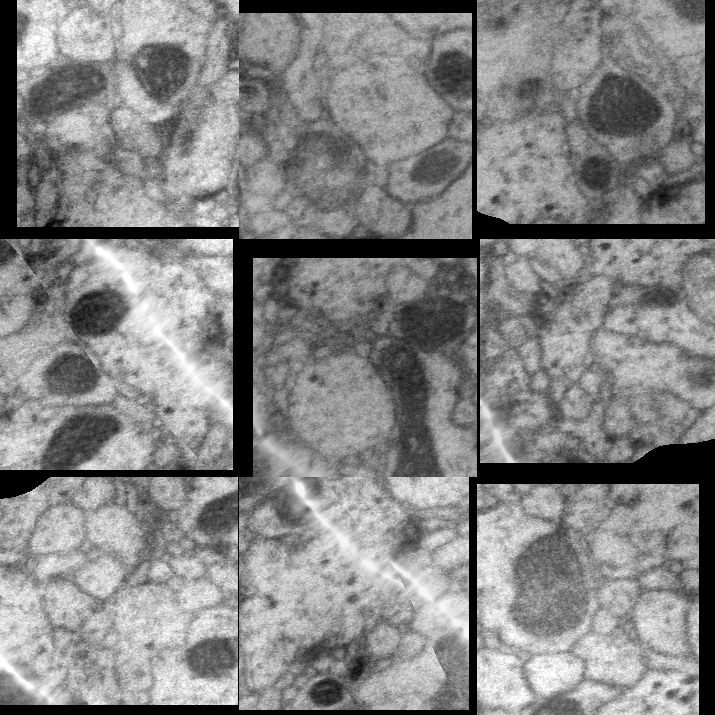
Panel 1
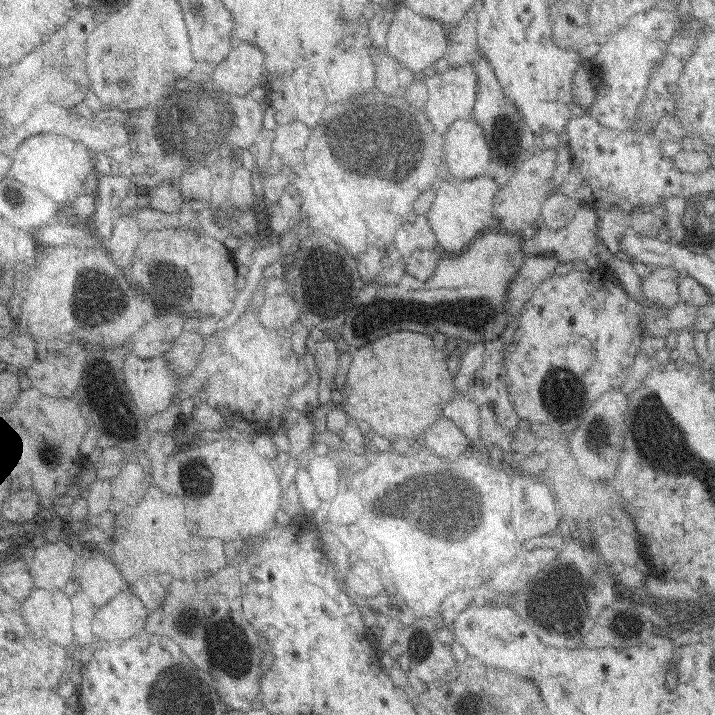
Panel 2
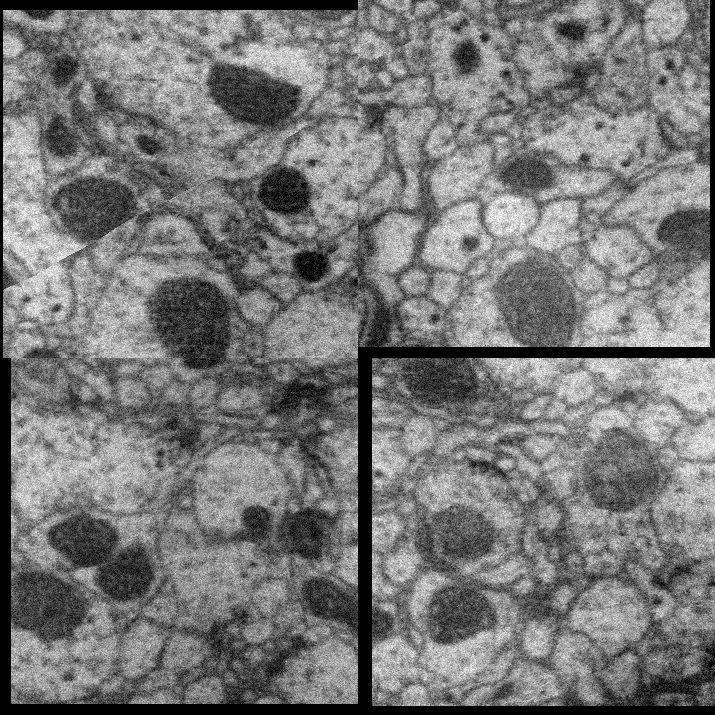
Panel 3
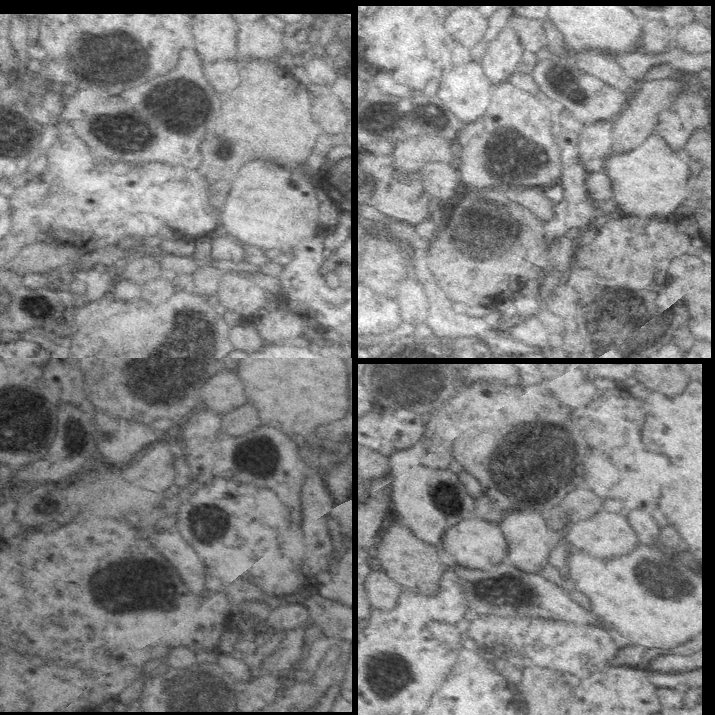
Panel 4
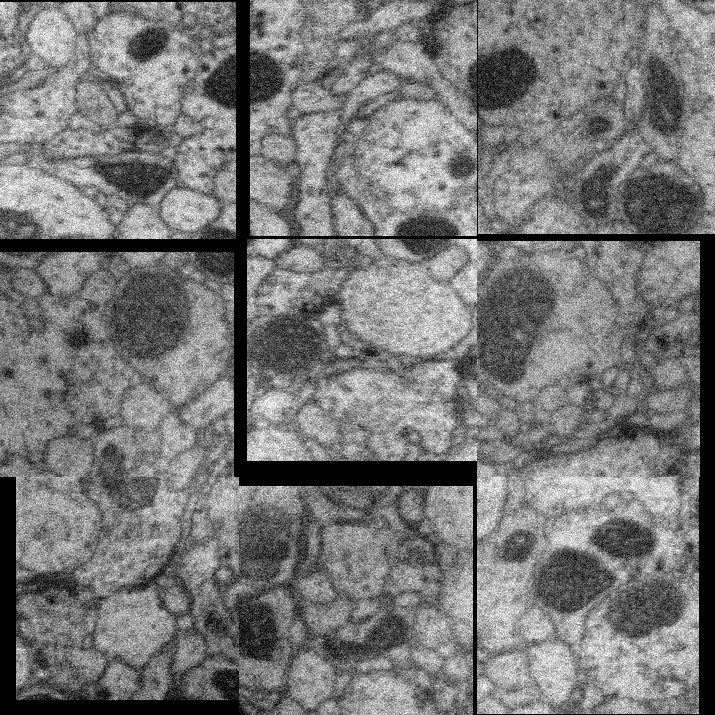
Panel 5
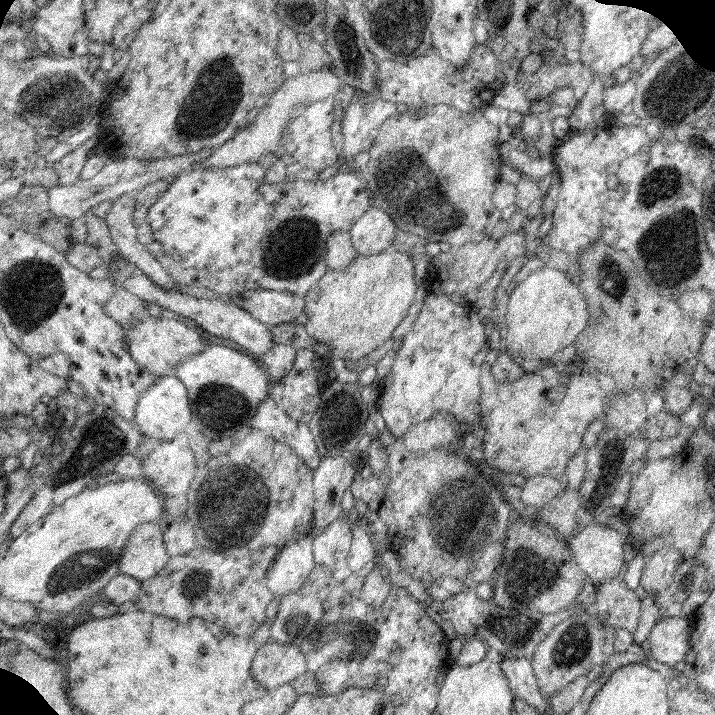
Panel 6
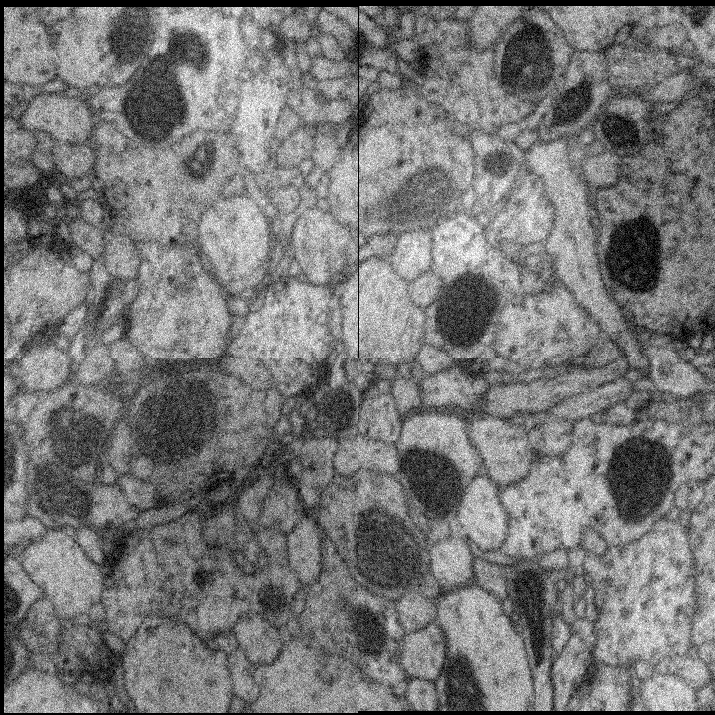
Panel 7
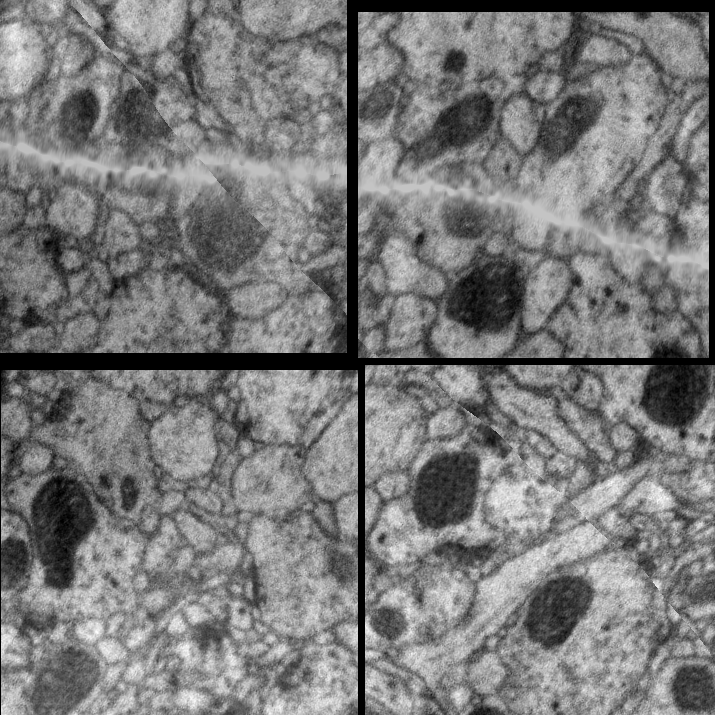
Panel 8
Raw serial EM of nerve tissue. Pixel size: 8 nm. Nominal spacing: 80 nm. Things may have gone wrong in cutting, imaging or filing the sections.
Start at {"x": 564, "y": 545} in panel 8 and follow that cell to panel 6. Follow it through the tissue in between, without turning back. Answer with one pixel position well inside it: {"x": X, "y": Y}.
{"x": 265, "y": 134}

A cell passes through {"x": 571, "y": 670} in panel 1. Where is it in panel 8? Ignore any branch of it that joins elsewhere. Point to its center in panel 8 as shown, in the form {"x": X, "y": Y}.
{"x": 547, "y": 285}

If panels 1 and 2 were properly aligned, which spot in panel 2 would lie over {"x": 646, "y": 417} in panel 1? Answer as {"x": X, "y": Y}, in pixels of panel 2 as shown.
{"x": 713, "y": 92}

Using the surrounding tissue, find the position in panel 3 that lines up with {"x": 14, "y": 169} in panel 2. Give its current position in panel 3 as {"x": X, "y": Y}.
{"x": 620, "y": 647}

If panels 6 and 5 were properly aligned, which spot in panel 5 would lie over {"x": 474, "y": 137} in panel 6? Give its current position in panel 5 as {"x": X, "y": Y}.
{"x": 598, "y": 344}

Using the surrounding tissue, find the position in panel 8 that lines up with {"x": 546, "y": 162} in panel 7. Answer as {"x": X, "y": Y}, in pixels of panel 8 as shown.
{"x": 437, "y": 652}

